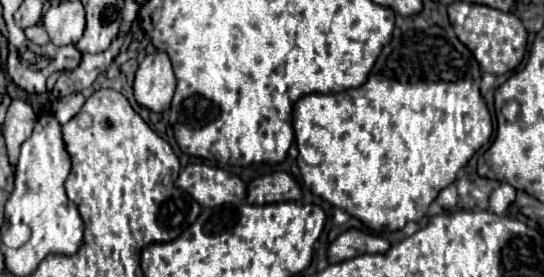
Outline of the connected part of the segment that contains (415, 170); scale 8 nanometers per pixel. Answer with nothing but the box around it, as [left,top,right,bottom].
[291,18,493,232]

